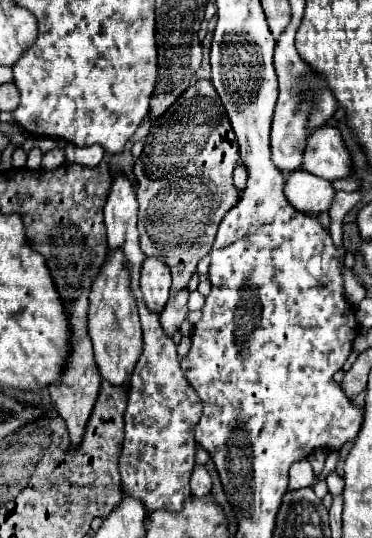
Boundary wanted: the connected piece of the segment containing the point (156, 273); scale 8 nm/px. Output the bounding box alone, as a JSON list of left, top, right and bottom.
[140,259,170,313]

